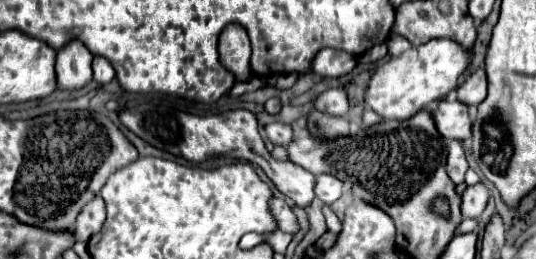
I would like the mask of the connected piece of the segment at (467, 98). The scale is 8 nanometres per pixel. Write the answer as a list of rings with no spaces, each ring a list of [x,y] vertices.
[[[476,69],[466,81],[464,85],[458,87],[456,97],[460,103],[468,105],[468,107],[476,107],[478,103],[482,103],[486,99],[486,73],[484,69]]]

